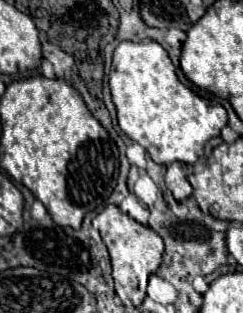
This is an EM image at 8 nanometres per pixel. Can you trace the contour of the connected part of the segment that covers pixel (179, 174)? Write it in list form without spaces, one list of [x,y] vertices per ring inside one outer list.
[[[182,162],[170,164],[164,180],[166,180],[166,186],[174,194],[176,200],[184,200],[184,198],[188,198],[192,194],[192,186],[186,180],[186,166]]]

